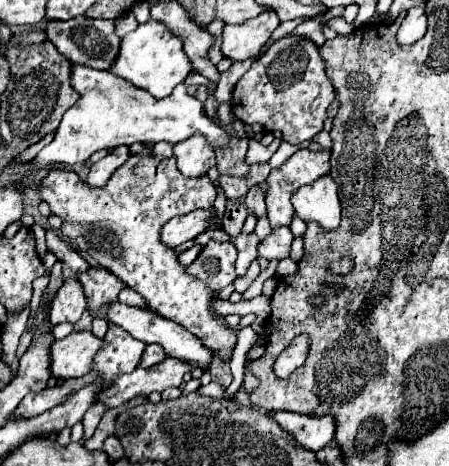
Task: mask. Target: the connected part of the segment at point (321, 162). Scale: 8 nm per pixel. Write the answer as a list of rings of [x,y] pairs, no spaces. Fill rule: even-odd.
[[[298,150],[292,154],[280,168],[272,170],[270,176],[266,178],[268,182],[268,194],[266,194],[266,204],[268,204],[268,220],[272,228],[276,226],[290,226],[294,210],[290,204],[292,192],[300,188],[302,184],[308,184],[320,174],[330,172],[330,152],[314,152],[314,150]]]

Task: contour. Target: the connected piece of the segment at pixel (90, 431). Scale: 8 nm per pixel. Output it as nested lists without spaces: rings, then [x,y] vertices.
[[[97,402],[96,404],[92,405],[84,415],[82,419],[83,425],[83,439],[86,441],[92,437],[94,434],[95,429],[97,428],[101,418],[106,413],[108,408],[101,404],[102,402]]]

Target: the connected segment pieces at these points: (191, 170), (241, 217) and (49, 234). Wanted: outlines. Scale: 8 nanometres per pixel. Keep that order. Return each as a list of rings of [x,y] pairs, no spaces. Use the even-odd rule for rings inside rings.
[[[194,134],[192,138],[186,138],[184,142],[176,144],[174,156],[178,158],[180,172],[188,178],[198,178],[216,164],[214,148],[208,144],[204,134]]]
[[[228,200],[222,218],[222,230],[226,230],[230,238],[236,238],[242,232],[246,216],[248,216],[248,208],[240,200]]]
[[[46,230],[46,242],[48,242],[50,252],[52,252],[60,262],[64,262],[66,266],[70,266],[74,272],[88,270],[88,262],[86,262],[68,242],[64,242],[60,236],[56,236],[52,230]]]

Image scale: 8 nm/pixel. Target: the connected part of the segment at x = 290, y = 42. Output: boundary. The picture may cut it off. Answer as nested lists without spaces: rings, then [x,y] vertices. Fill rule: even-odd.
[[[292,32],[286,34],[284,38],[276,40],[252,66],[250,70],[238,80],[236,88],[234,88],[234,98],[232,98],[232,112],[236,118],[240,118],[244,124],[260,124],[264,128],[268,128],[270,132],[280,130],[284,140],[288,144],[298,146],[304,140],[312,140],[324,126],[326,116],[326,108],[330,106],[330,102],[336,98],[334,86],[330,82],[330,78],[326,76],[326,68],[324,68],[324,60],[318,52],[318,46],[308,40],[308,38],[298,38]]]

